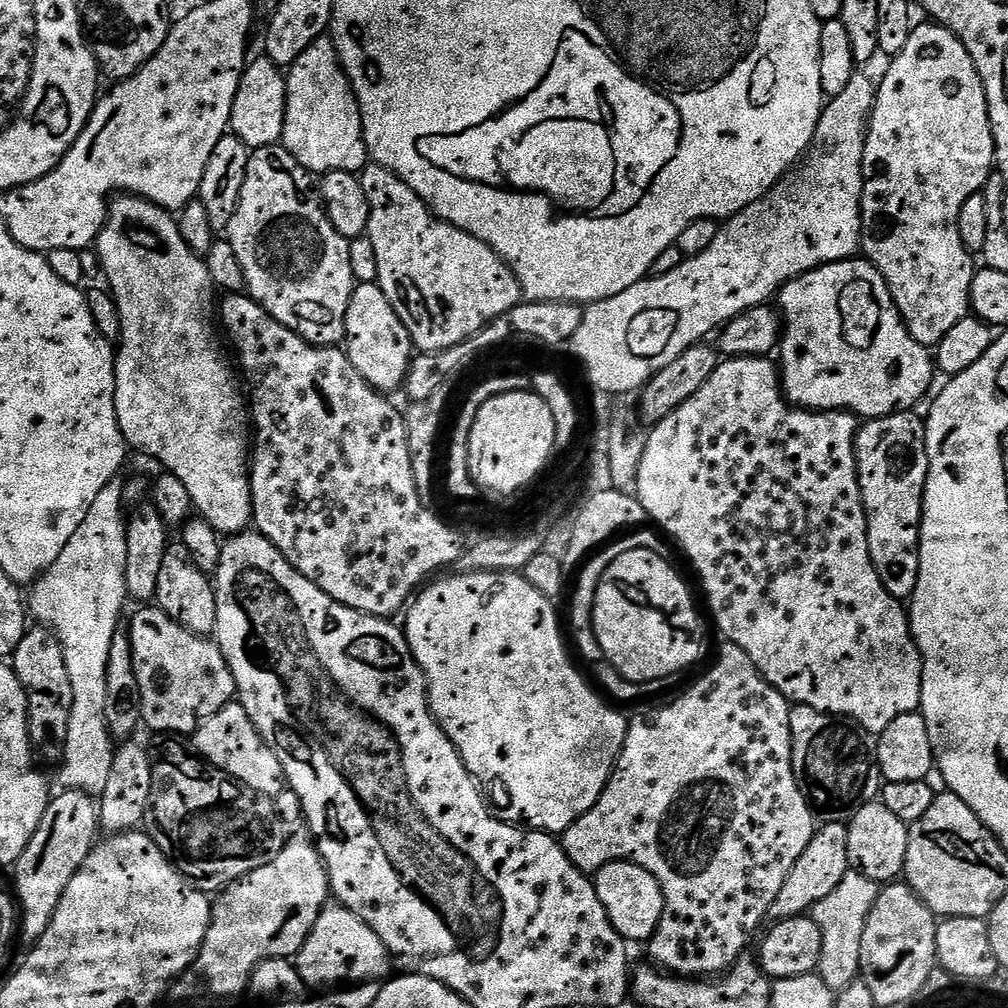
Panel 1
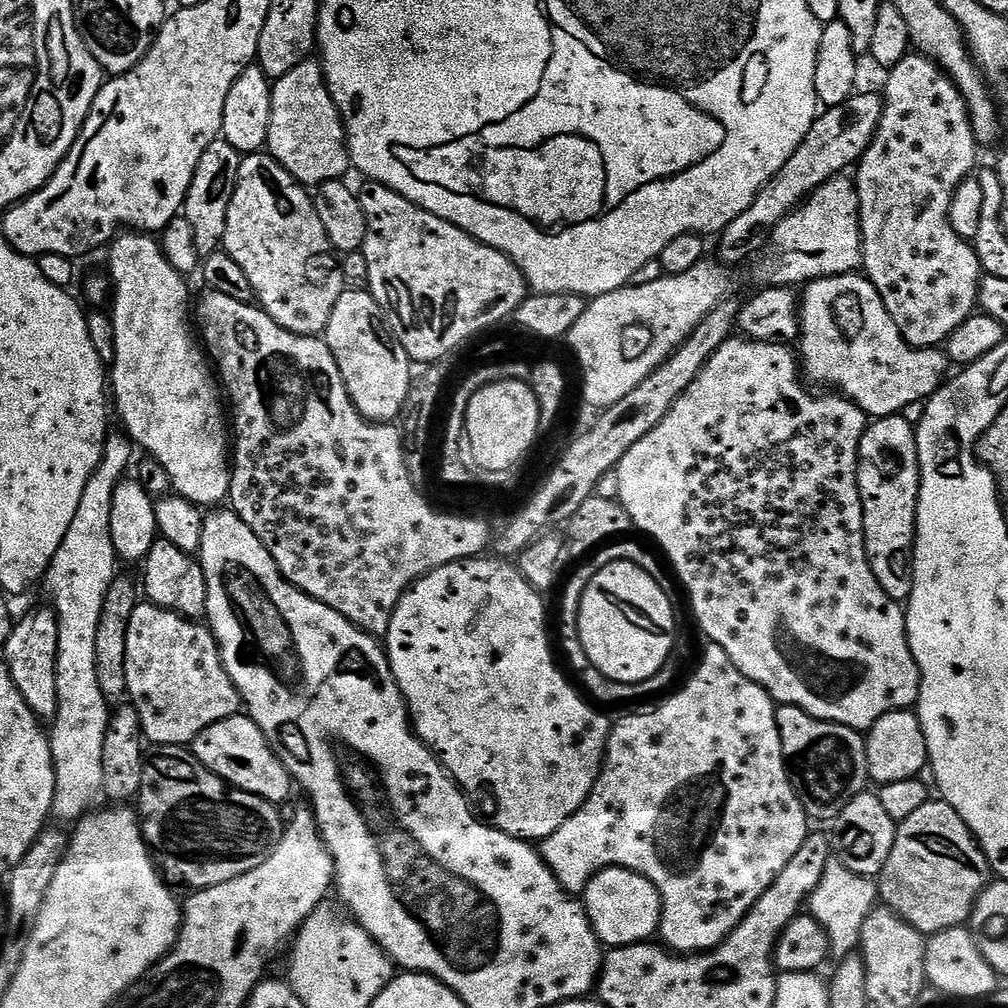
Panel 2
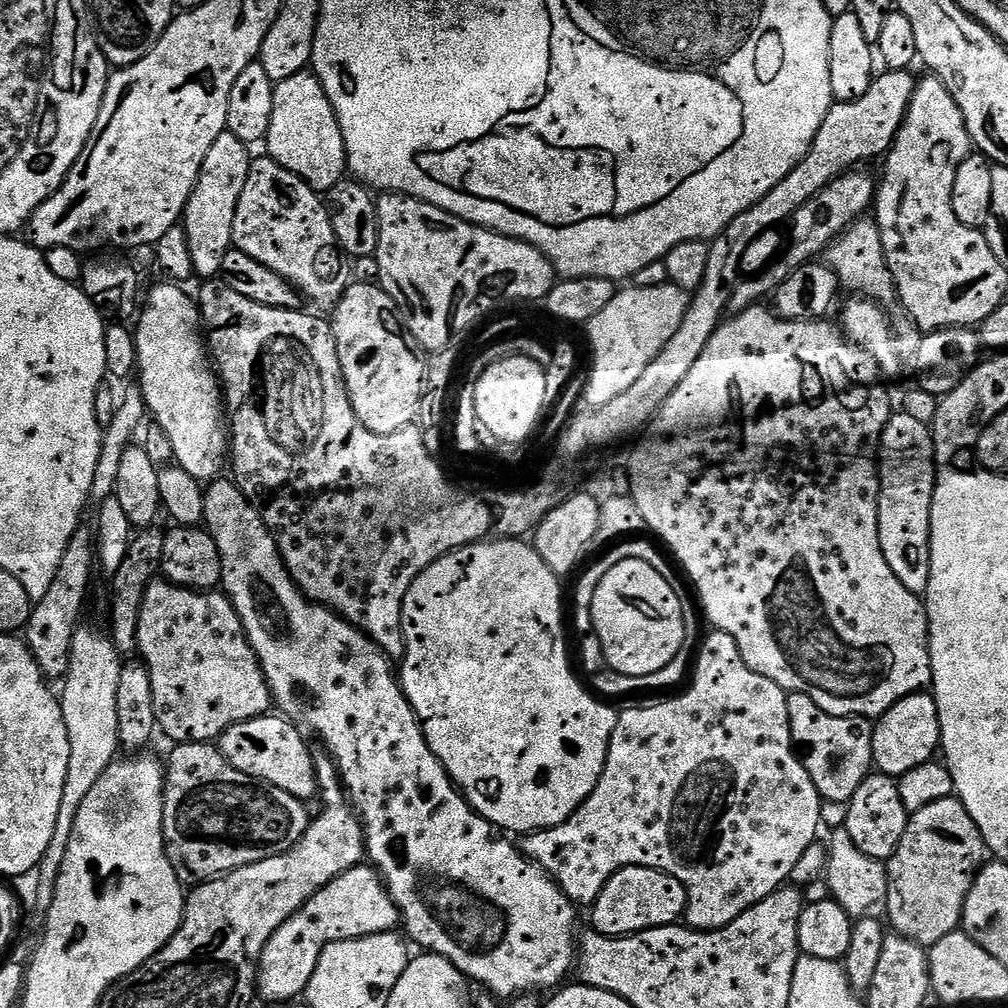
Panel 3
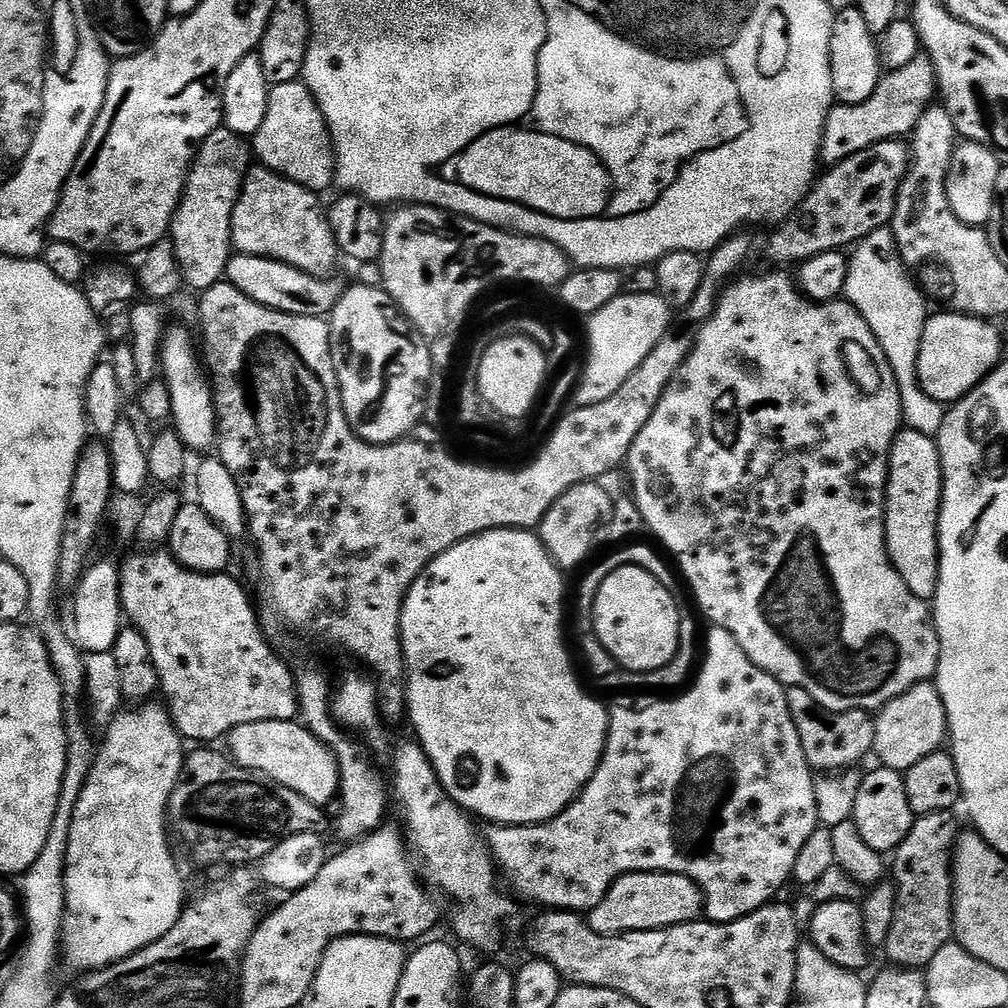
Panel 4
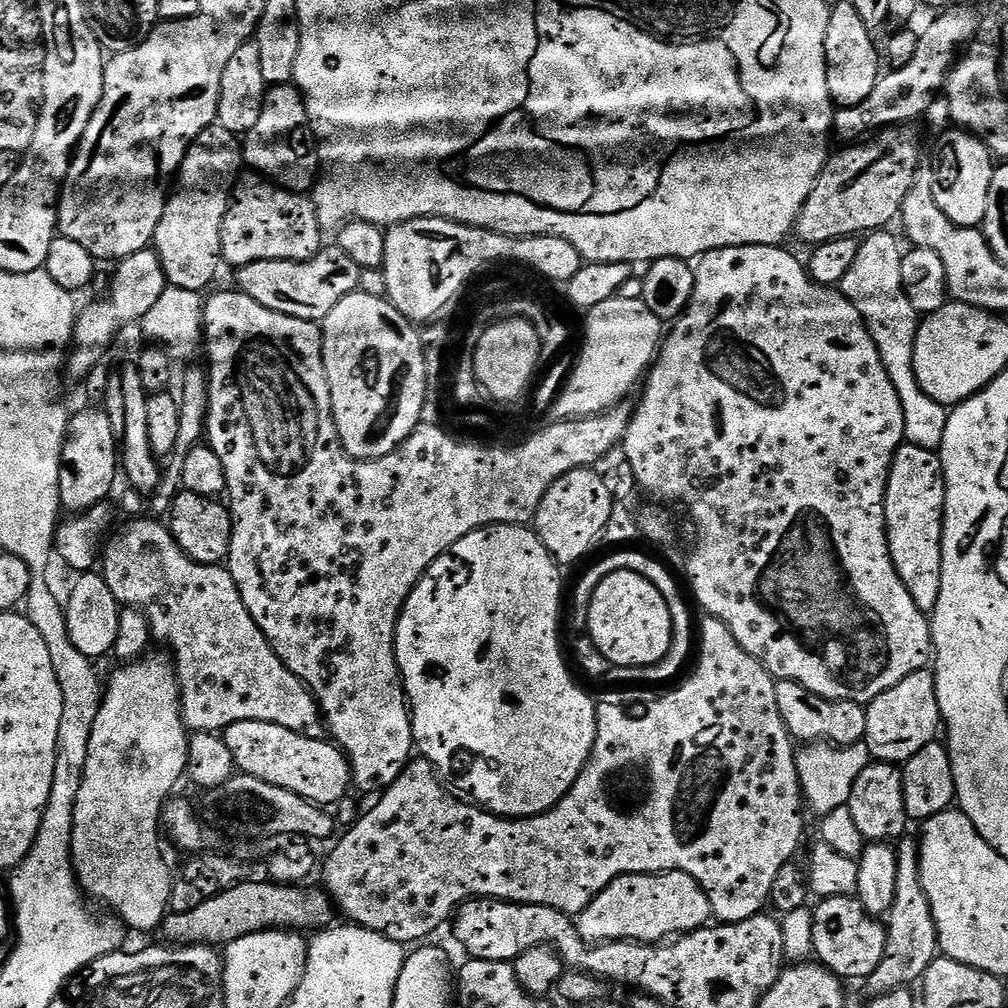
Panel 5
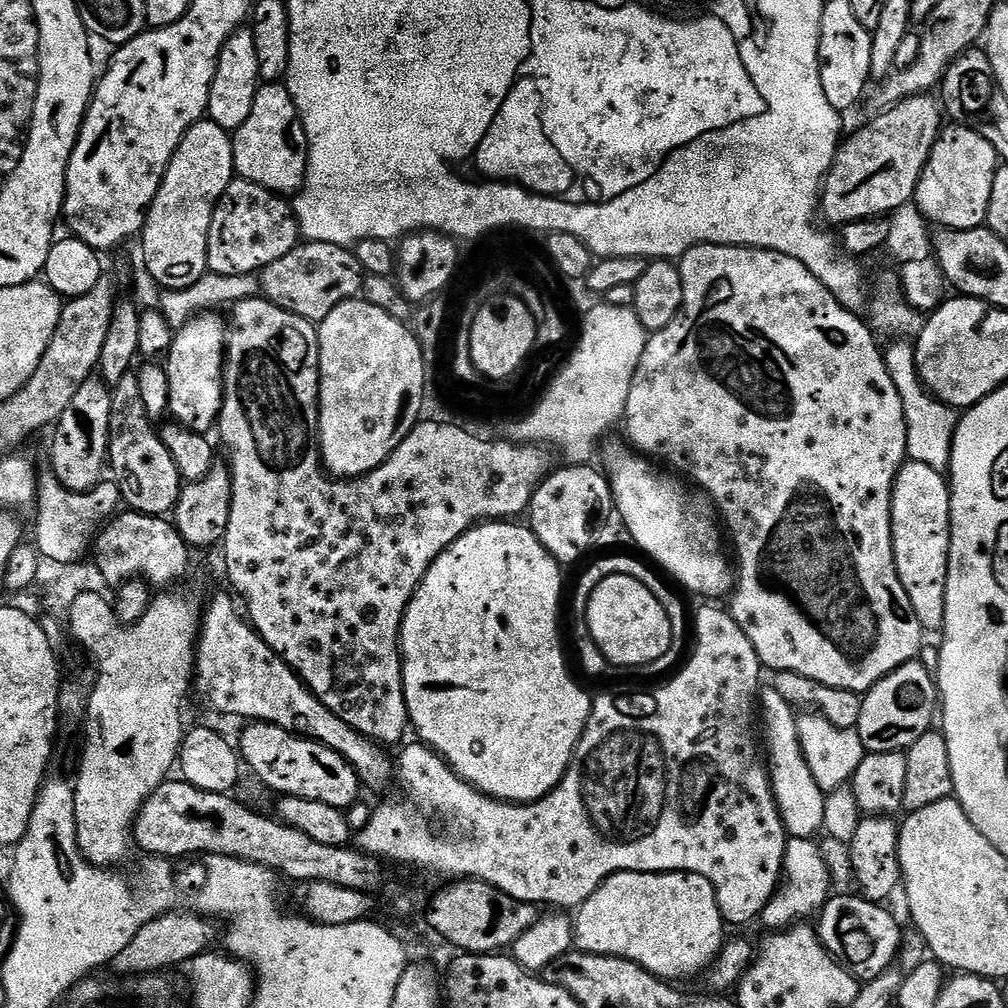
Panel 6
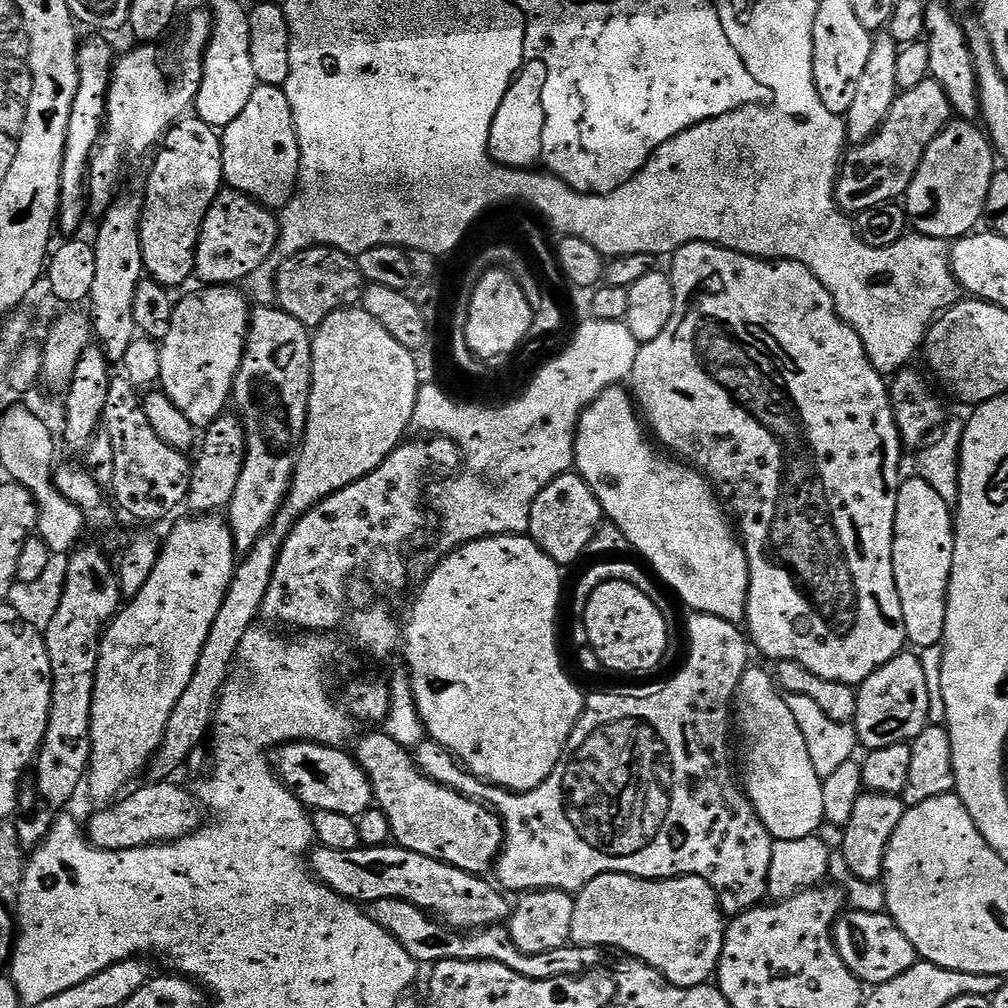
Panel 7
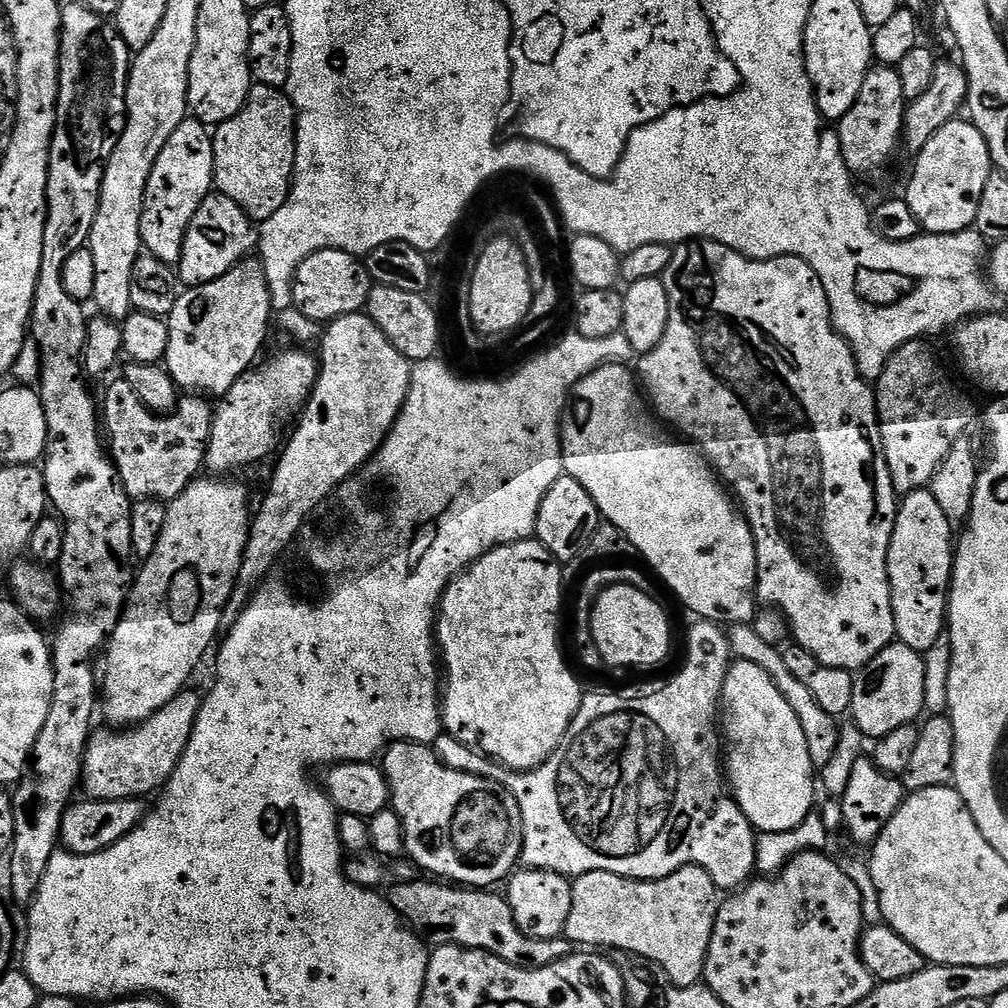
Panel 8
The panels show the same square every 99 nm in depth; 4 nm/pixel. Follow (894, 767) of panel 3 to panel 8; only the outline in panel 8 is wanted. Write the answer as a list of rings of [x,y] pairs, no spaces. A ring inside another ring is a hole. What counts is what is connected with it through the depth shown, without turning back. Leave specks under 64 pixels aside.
[[[893,642],[861,668],[854,676],[854,698],[850,720],[869,741],[881,740],[890,730],[898,730],[907,724],[916,724],[924,712],[926,694],[926,666],[921,653],[910,646]]]

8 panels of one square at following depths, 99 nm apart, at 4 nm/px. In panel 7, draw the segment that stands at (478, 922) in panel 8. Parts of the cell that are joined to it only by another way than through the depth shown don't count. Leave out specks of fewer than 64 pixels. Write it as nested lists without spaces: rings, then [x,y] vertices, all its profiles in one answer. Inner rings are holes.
[[[382,898],[367,905],[368,917],[378,922],[398,943],[414,958],[417,965],[434,966],[443,960],[489,960],[498,962],[526,978],[545,980],[559,976],[579,976],[588,974],[591,968],[600,964],[601,949],[590,948],[582,944],[566,943],[558,949],[546,950],[545,953],[523,953],[514,944],[509,929],[504,926],[461,930],[452,928],[443,920],[398,898]]]

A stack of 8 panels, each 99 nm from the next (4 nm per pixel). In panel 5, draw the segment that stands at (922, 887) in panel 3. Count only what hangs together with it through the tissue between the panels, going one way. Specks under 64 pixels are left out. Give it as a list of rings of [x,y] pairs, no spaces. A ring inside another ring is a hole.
[[[904,838],[896,848],[898,858],[898,890],[894,898],[894,906],[886,917],[886,950],[882,954],[882,962],[878,962],[878,970],[870,974],[866,981],[868,996],[875,998],[893,992],[899,988],[911,989],[912,983],[923,981],[930,962],[934,962],[940,952],[940,942],[934,914],[930,910],[930,902],[922,890],[920,881],[920,854],[915,839]]]

